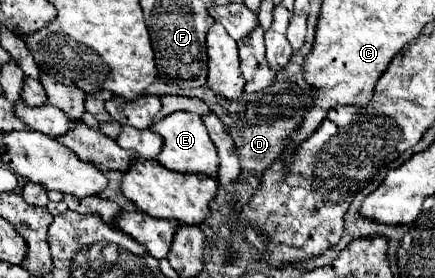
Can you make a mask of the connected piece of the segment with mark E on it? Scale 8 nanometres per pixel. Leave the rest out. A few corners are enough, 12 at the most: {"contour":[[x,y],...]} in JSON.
{"contour":[[171,113],[153,131],[157,161],[179,173],[217,177],[217,147],[203,119]]}

